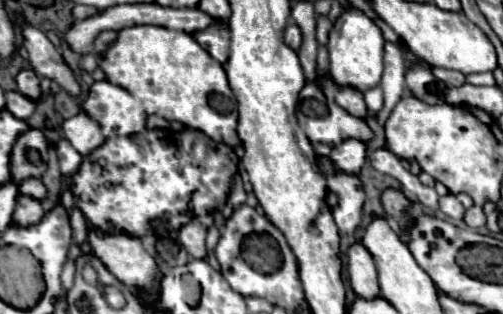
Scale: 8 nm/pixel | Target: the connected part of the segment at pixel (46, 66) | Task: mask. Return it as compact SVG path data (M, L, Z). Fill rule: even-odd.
M23 21L21 23L21 35L23 35L23 45L29 53L29 61L33 65L33 71L41 77L49 77L57 81L67 93L79 95L81 87L75 81L73 71L65 65L63 57L57 53L55 45L45 37L43 31L33 27L31 23Z

